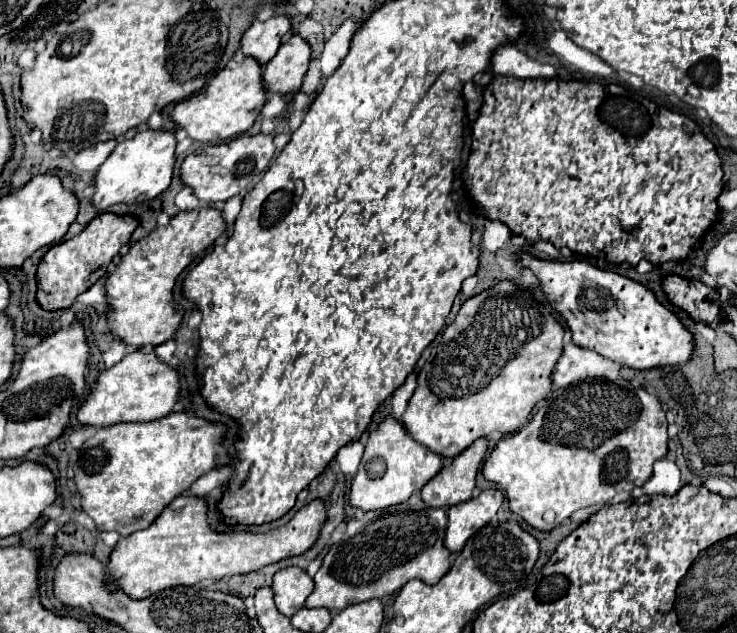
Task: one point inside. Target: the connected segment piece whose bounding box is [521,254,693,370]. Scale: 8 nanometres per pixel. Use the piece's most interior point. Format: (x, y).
(616, 317)

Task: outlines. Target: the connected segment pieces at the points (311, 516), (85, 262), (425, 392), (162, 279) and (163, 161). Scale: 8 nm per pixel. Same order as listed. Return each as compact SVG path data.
M183 494L173 500L149 528L117 542L107 566L109 588L123 588L123 592L131 598L147 598L153 592L181 584L193 586L209 578L221 580L225 576L249 574L283 558L307 552L317 542L325 520L325 502L315 498L297 510L293 520L281 528L273 528L261 534L215 532L207 522L207 500L203 496Z
M105 212L93 218L79 236L55 244L43 256L43 262L39 264L39 270L37 270L37 280L39 280L37 302L45 310L69 308L79 294L83 294L87 288L91 288L99 278L107 274L107 266L119 254L119 250L129 244L131 234L137 226L139 226L139 220L131 214L119 216L119 214Z
M501 280L493 288L465 300L455 322L443 330L441 340L419 372L417 390L401 418L407 432L429 450L453 458L493 430L503 434L519 430L527 422L531 408L551 392L551 374L563 354L563 326L553 314L547 314L547 306L537 302L533 292L519 288L511 280Z
M201 206L191 212L179 212L169 224L157 226L149 236L135 242L123 256L115 274L107 278L107 302L113 312L109 316L109 328L113 334L127 344L163 344L175 338L175 332L183 320L183 312L175 310L173 286L179 274L213 242L225 232L225 220L221 210L211 206Z
M139 130L133 138L123 138L117 142L111 156L99 166L97 178L95 178L95 194L93 204L105 212L107 206L117 202L149 202L151 198L159 196L173 178L173 166L175 166L175 132L173 130Z

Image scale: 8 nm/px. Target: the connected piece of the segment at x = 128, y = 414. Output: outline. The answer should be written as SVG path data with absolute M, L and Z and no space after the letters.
M135 350L133 354L127 354L113 368L107 368L105 372L101 372L91 398L79 408L77 418L81 424L101 426L101 428L121 424L121 422L153 422L153 420L167 416L173 410L173 406L177 404L177 400L179 400L179 372L177 372L177 368L161 362L155 352L145 354L141 350Z

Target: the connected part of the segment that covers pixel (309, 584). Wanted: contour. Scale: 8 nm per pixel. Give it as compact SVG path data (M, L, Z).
M283 568L273 576L273 592L277 608L285 616L293 616L305 606L307 596L313 592L313 580L301 568Z

